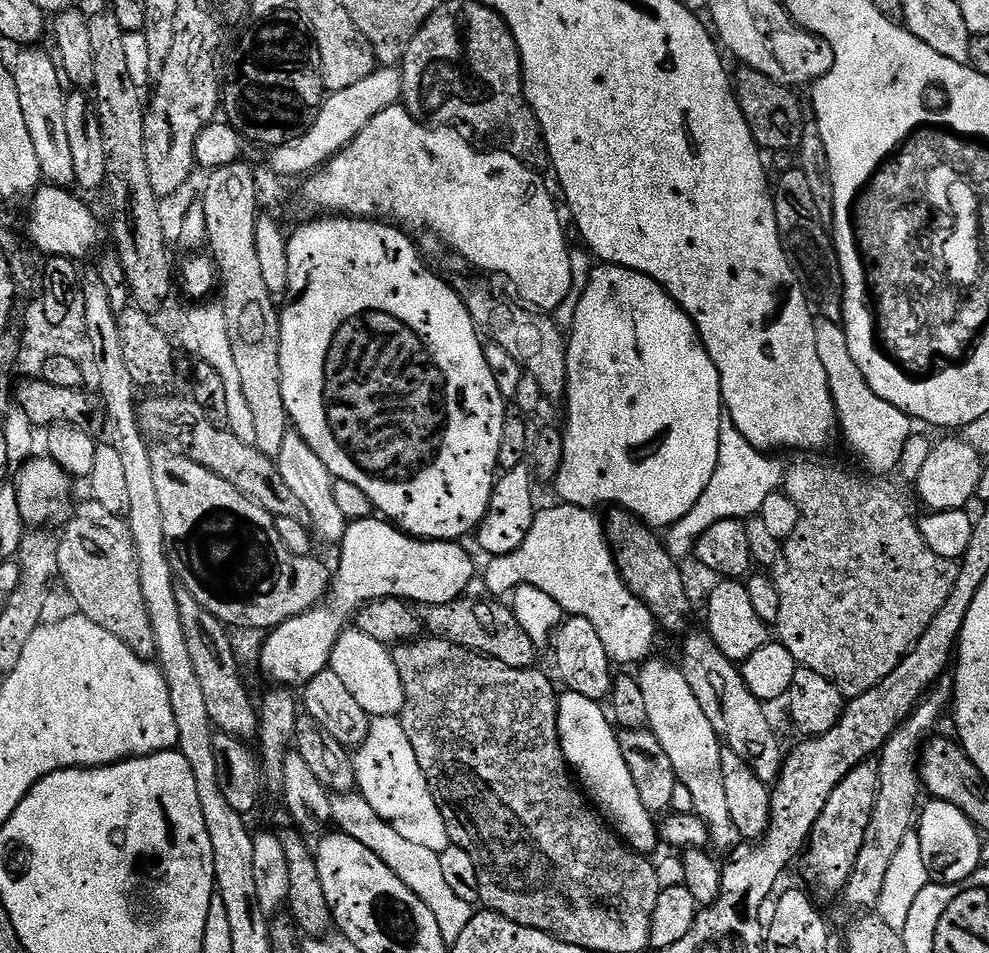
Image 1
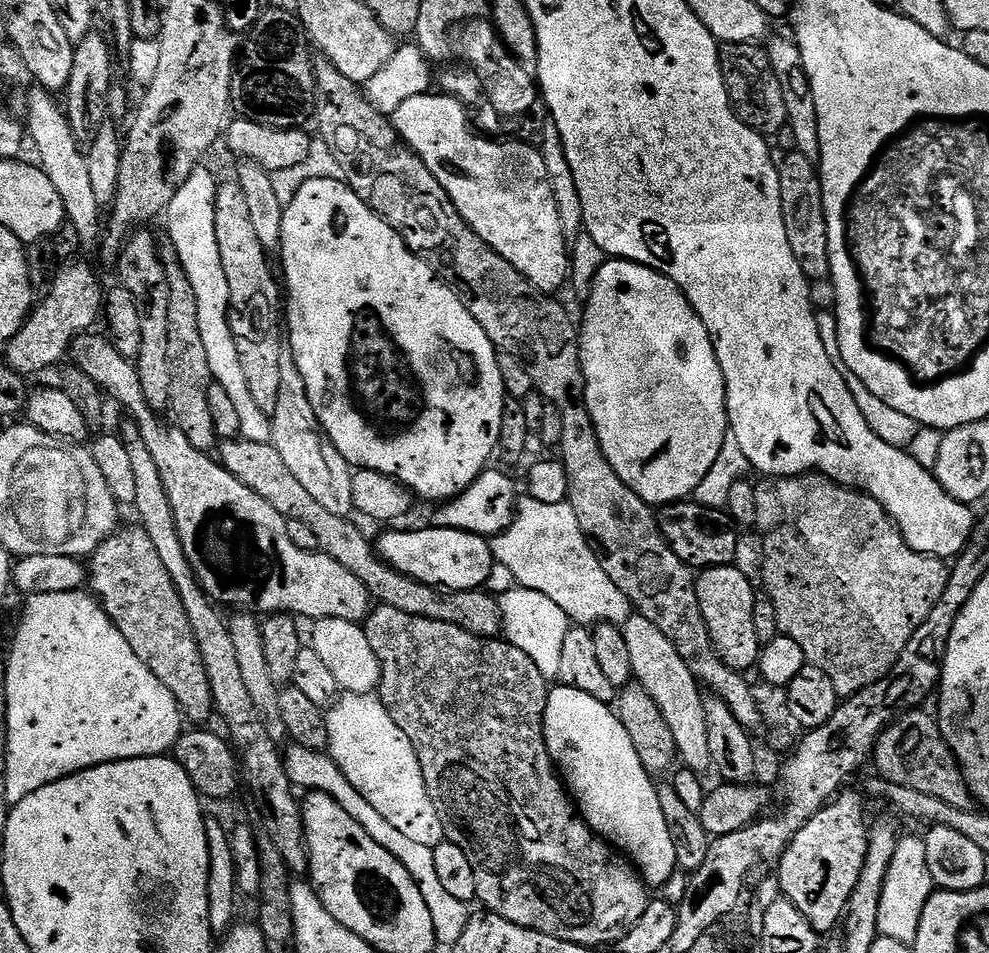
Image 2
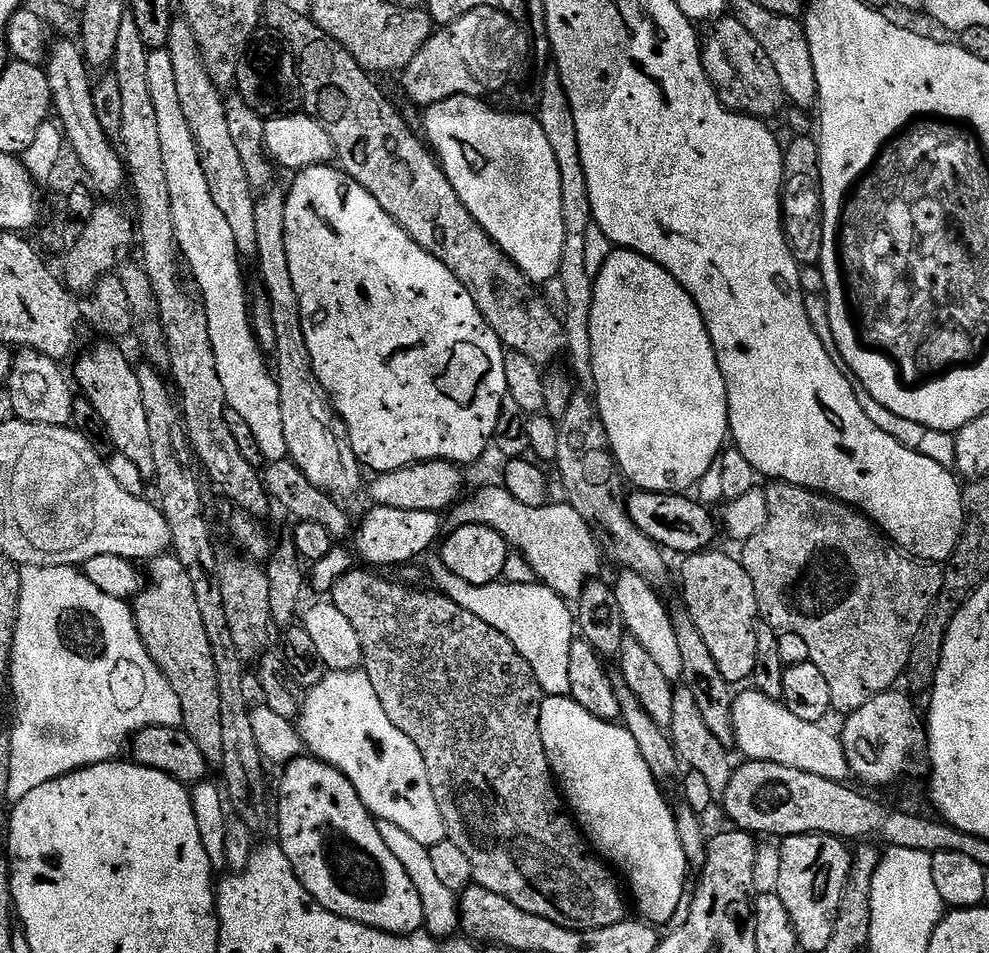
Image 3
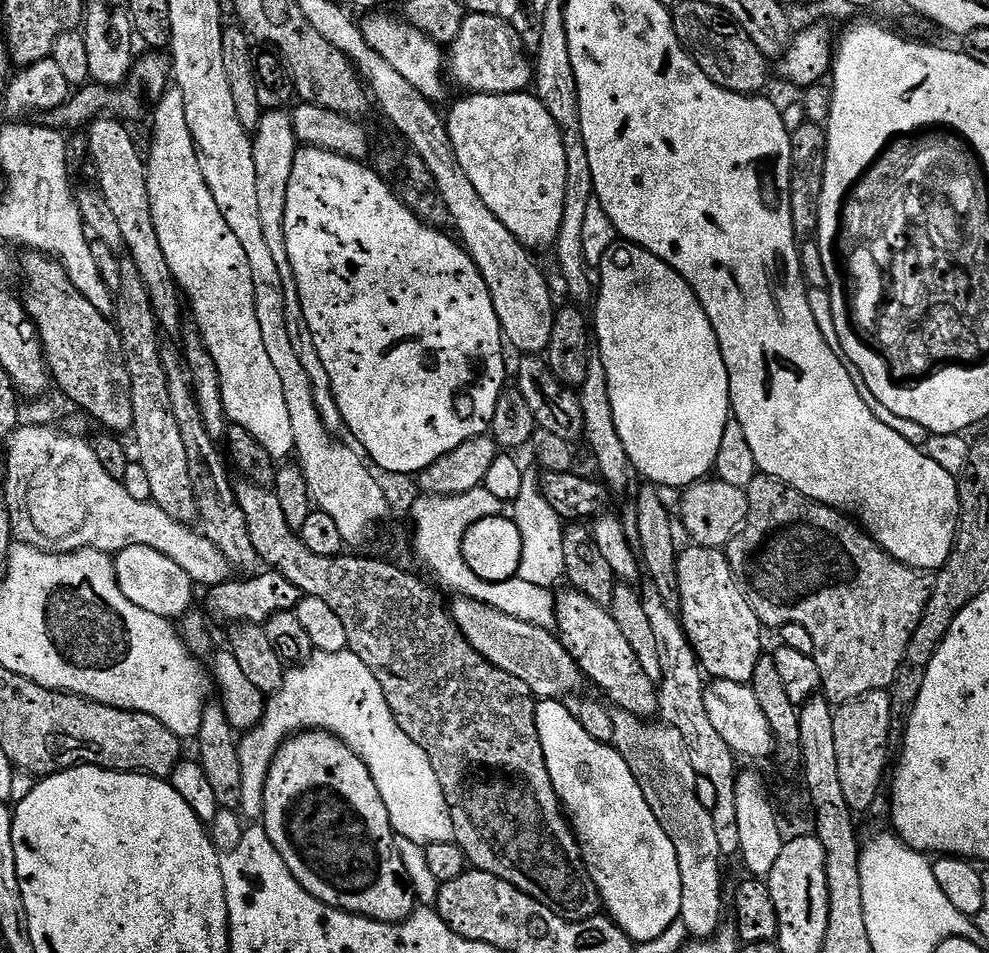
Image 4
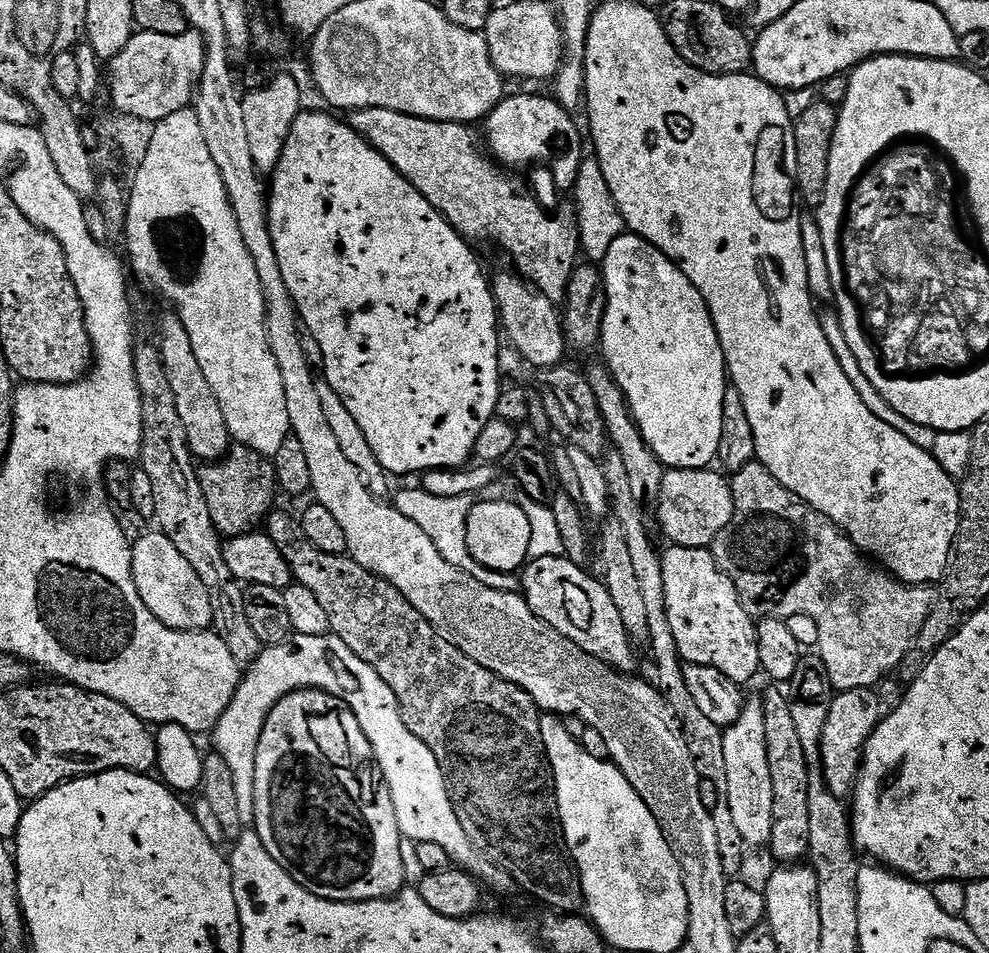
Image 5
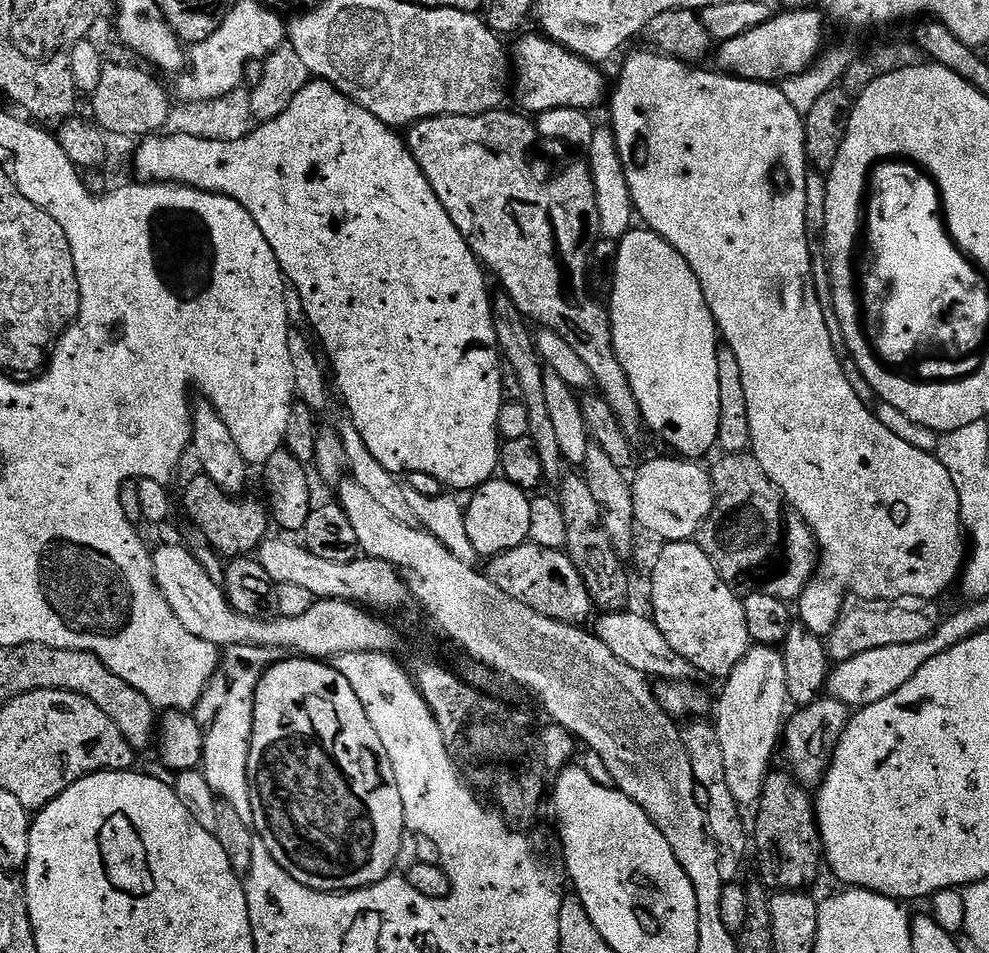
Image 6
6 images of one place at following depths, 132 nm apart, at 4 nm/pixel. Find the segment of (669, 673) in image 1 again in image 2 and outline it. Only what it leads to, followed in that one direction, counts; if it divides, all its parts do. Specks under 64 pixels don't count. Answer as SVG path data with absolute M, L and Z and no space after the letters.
M633 614L623 624L622 631L627 649L630 650L635 683L644 687L646 694L650 694L662 712L662 718L666 718L666 726L670 726L670 734L674 734L679 763L694 773L704 774L704 771L712 768L712 759L710 746L706 743L706 716L701 685L686 662L682 662L678 650L674 650L670 638L666 638L666 634L662 634L654 622L646 622L646 618Z

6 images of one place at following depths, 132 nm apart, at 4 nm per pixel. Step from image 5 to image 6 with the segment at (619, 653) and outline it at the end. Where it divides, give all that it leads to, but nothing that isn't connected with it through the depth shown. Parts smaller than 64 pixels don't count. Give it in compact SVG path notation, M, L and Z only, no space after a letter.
M525 542L491 557L487 564L486 575L490 582L494 582L502 594L510 594L514 602L522 602L522 606L530 606L530 610L564 624L584 626L589 623L594 605L567 551Z

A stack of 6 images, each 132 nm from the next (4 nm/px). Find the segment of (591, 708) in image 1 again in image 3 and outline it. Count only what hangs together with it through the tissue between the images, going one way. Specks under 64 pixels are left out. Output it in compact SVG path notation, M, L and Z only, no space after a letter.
M545 695L540 707L540 733L548 765L552 767L563 803L582 829L587 843L619 873L622 880L624 875L623 883L626 888L628 883L631 903L632 900L636 903L637 910L641 912L637 913L647 923L653 926L671 925L678 902L686 899L684 883L688 880L690 865L686 850L682 850L682 842L678 838L673 807L664 801L660 793L661 785L654 774L650 774L650 766L646 766L638 750L638 742L634 742L634 738L630 738L630 734L619 723L594 718L590 710L582 710L582 706L578 706L578 702L574 702L569 695Z

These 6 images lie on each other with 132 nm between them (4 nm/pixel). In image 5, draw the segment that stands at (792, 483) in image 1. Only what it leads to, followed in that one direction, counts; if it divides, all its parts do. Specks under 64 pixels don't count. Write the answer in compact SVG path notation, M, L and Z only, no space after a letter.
M758 462L742 466L742 470L731 473L730 483L732 497L734 498L734 514L730 518L726 530L722 530L718 534L716 541L710 545L710 551L712 557L718 562L718 566L730 578L730 582L734 582L734 586L738 590L738 598L742 602L746 614L753 618L769 616L779 620L788 620L792 616L814 618L814 626L818 626L816 648L818 649L818 655L822 658L822 662L826 662L826 670L830 674L833 689L837 693L858 690L859 688L875 689L877 687L876 683L887 672L895 673L899 669L902 658L906 658L906 650L910 650L914 638L918 638L918 634L922 630L922 626L926 622L934 603L933 589L919 584L903 584L891 572L881 570L865 553L857 548L846 533L840 531L840 528L833 520L826 518L818 510L811 508L810 505L803 504L793 492L786 490L786 486L782 486L782 482L778 482L778 478L774 478L774 474L770 474L770 470L766 470L766 466L762 466Z

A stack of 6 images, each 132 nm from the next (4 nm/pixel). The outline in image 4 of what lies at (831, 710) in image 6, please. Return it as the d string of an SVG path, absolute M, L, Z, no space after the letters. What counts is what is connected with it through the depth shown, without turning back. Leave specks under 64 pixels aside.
M887 691L871 692L870 694L862 694L858 698L854 698L850 702L839 705L834 712L834 751L838 754L838 778L842 781L842 794L846 794L846 802L848 807L852 809L853 813L860 814L860 812L867 813L871 804L875 800L875 796L882 790L883 782L886 780L886 772L884 776L884 767L890 764L890 755L887 752L887 739L890 731L890 702L888 701Z

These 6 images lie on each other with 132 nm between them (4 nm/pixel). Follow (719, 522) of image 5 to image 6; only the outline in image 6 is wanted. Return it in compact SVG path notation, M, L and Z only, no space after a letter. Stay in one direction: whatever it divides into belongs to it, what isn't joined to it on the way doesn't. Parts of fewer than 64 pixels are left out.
M667 455L646 461L640 469L635 469L636 477L631 477L636 523L642 530L644 528L657 534L665 543L689 541L699 533L701 525L712 513L716 492L712 489L712 478L707 467L699 468L696 465L699 463L691 459Z

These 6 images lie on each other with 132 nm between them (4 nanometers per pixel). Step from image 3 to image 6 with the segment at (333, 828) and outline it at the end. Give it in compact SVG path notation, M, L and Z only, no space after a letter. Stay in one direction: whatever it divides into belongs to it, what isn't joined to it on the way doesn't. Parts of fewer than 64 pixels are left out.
M315 658L288 659L292 660L277 659L275 664L264 671L254 698L254 726L250 738L250 758L247 766L255 800L251 827L259 843L264 844L266 850L270 850L274 862L278 862L278 866L282 866L282 870L286 870L290 878L302 882L302 886L310 886L319 892L352 892L355 888L365 888L382 882L386 877L393 875L398 850L406 834L402 794L398 790L398 782L394 778L394 770L390 766L386 746L382 746L382 738L378 738L378 730L374 730L370 718L366 718L366 710L362 702L358 702L358 694L354 694L354 686L350 686L350 682L342 678L337 668L331 663Z

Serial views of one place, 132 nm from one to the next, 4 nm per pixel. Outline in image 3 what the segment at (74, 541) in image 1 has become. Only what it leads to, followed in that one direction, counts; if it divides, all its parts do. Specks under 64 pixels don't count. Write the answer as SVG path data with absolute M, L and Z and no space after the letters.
M175 554L157 556L147 568L147 583L130 604L138 634L150 658L154 658L168 685L178 694L184 732L194 738L198 750L202 750L202 758L206 758L209 765L220 766L223 762L222 694L218 694L214 650L210 650L210 638L206 638L206 626L202 626L202 610L198 610L198 602L194 599L190 574L186 574L186 566L178 562Z

